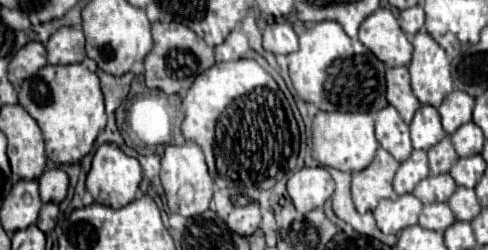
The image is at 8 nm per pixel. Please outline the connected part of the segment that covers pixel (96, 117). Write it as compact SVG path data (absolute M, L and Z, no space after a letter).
M80 63L46 65L22 83L18 91L18 101L42 129L46 141L46 155L56 165L74 163L88 155L100 133L100 127L106 125L104 99L98 75L88 71Z

